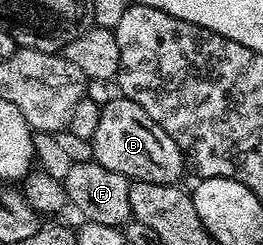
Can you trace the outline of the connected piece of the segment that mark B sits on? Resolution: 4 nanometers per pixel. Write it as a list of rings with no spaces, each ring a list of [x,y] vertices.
[[[114,96],[101,107],[90,146],[93,161],[129,180],[175,185],[183,170],[186,170],[184,154],[173,138],[141,105],[123,96]]]

